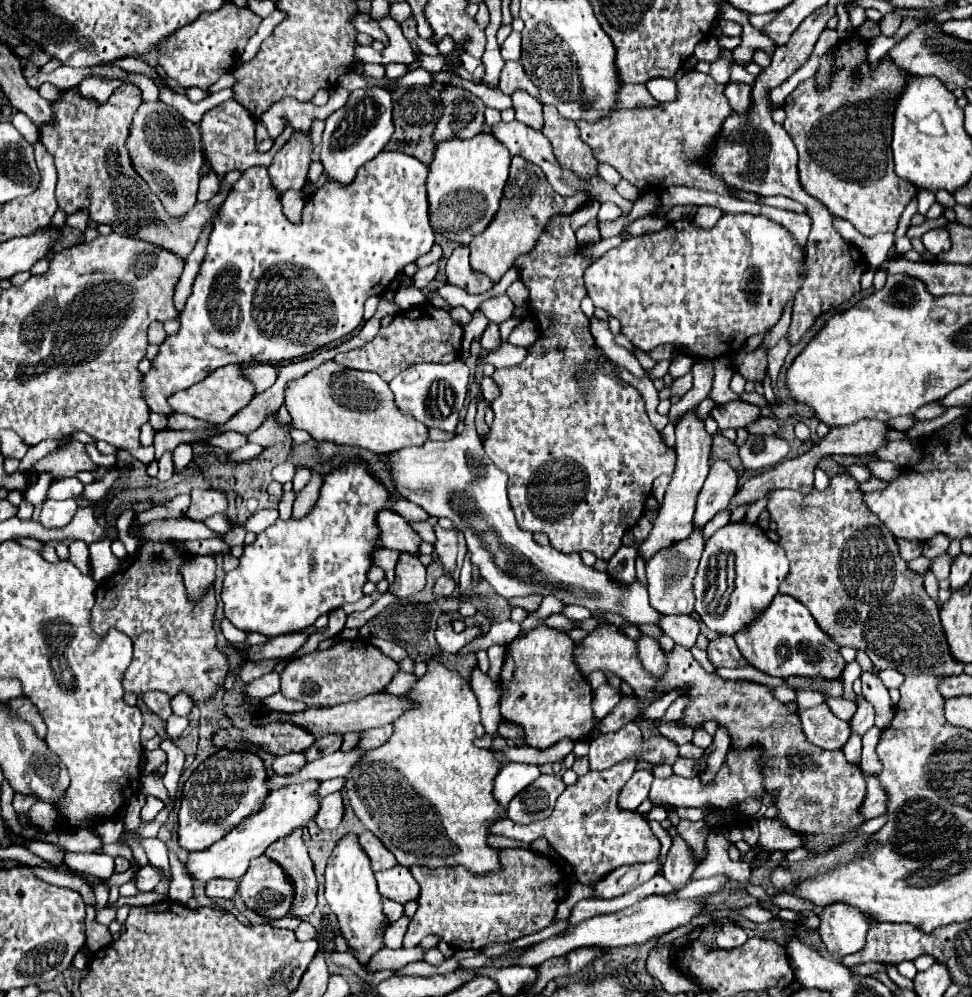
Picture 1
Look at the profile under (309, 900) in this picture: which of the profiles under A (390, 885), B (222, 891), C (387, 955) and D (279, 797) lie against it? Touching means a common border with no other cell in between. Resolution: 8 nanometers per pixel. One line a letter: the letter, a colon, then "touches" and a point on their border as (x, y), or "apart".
A: apart
B: apart
C: apart
D: touches (281, 838)

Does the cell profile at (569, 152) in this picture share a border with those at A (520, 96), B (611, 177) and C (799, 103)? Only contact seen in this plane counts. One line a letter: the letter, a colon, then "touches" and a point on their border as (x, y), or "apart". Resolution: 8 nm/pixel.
A: touches (542, 116)
B: touches (598, 170)
C: apart

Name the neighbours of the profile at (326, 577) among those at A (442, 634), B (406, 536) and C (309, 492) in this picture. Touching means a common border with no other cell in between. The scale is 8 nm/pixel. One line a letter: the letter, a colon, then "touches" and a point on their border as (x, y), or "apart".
A: apart
B: touches (380, 527)
C: touches (312, 504)

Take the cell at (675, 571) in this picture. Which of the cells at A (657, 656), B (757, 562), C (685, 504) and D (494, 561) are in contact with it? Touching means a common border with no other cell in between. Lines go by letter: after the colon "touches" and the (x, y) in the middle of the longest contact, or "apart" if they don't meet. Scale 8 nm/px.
A: apart
B: touches (695, 575)
C: touches (671, 543)
D: touches (650, 604)

